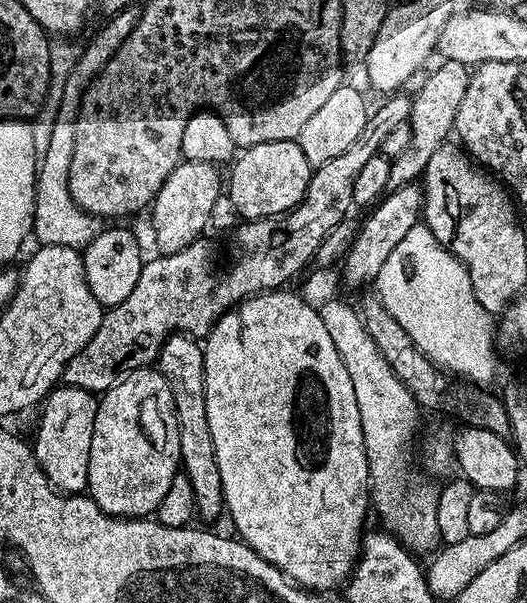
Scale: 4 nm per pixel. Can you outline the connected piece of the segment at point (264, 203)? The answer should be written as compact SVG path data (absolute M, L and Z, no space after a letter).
M296 141L259 143L244 150L232 162L231 168L233 170L227 173L227 192L231 203L235 203L238 218L245 221L262 221L265 217L290 213L305 197L314 171L314 166L307 163L307 155L303 155Z

